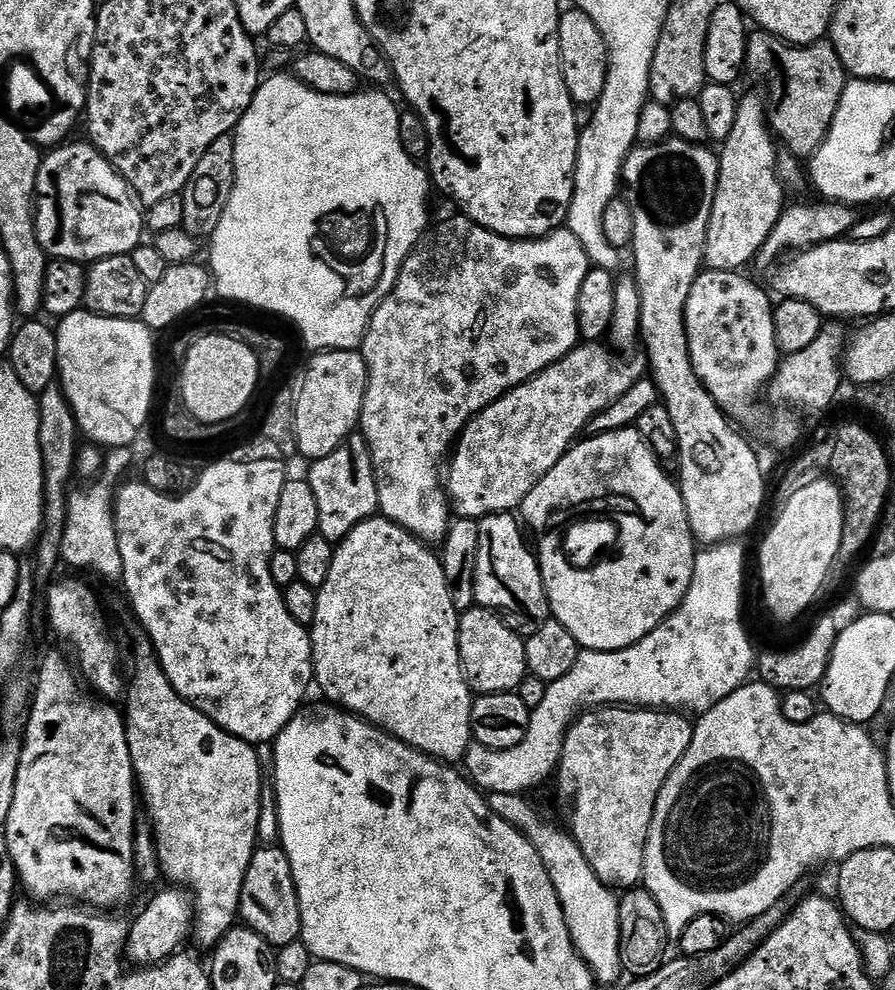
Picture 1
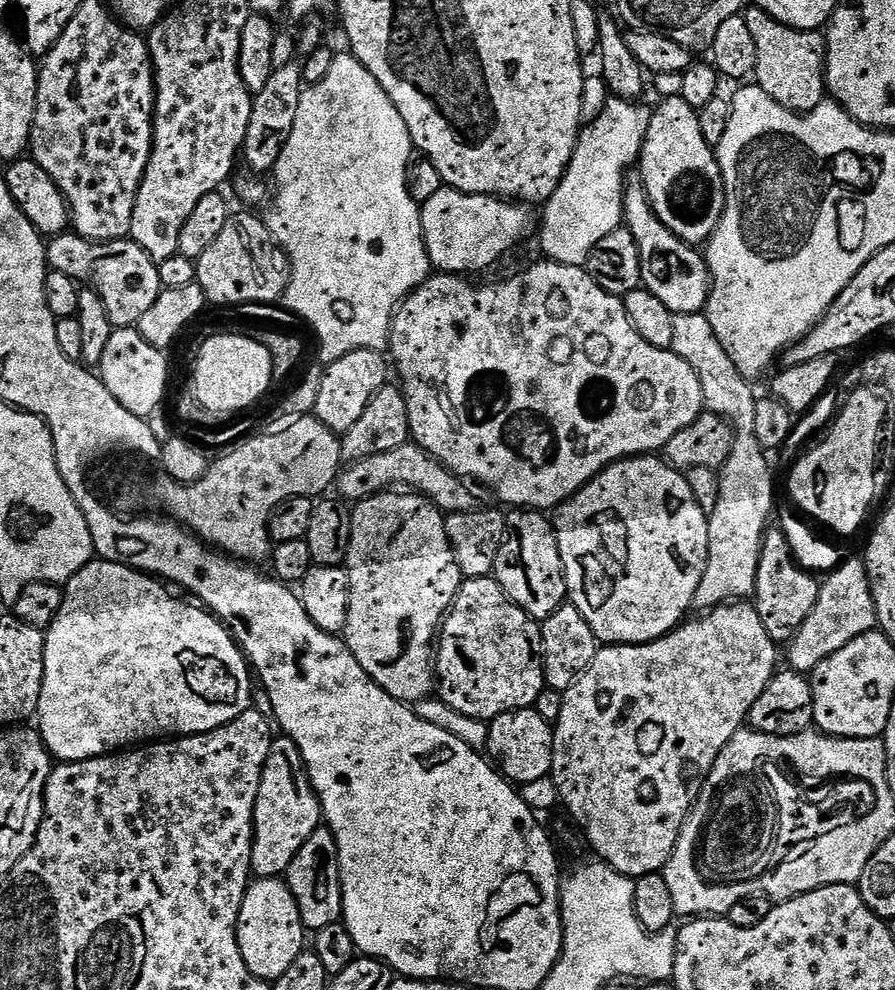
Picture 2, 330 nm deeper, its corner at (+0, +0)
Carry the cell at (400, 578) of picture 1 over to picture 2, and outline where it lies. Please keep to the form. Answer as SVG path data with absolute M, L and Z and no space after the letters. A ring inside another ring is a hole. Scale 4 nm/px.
M385 490L377 495L371 496L369 500L361 500L355 505L352 512L352 533L348 543L348 558L346 561L346 571L348 574L348 613L346 614L342 639L350 654L370 674L370 678L378 686L386 690L396 700L402 700L405 704L415 705L417 700L427 700L434 692L434 637L448 611L452 607L454 598L458 594L462 583L460 567L454 558L454 550L448 541L446 526L444 525L446 516L436 505L425 500L423 496L411 490Z

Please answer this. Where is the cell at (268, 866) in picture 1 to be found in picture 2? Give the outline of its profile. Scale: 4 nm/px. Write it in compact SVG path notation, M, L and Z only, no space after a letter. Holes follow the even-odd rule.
M321 826L294 854L288 866L286 883L300 911L305 929L319 930L337 923L342 916L340 877L332 875L332 862L336 859L336 840L327 827Z

